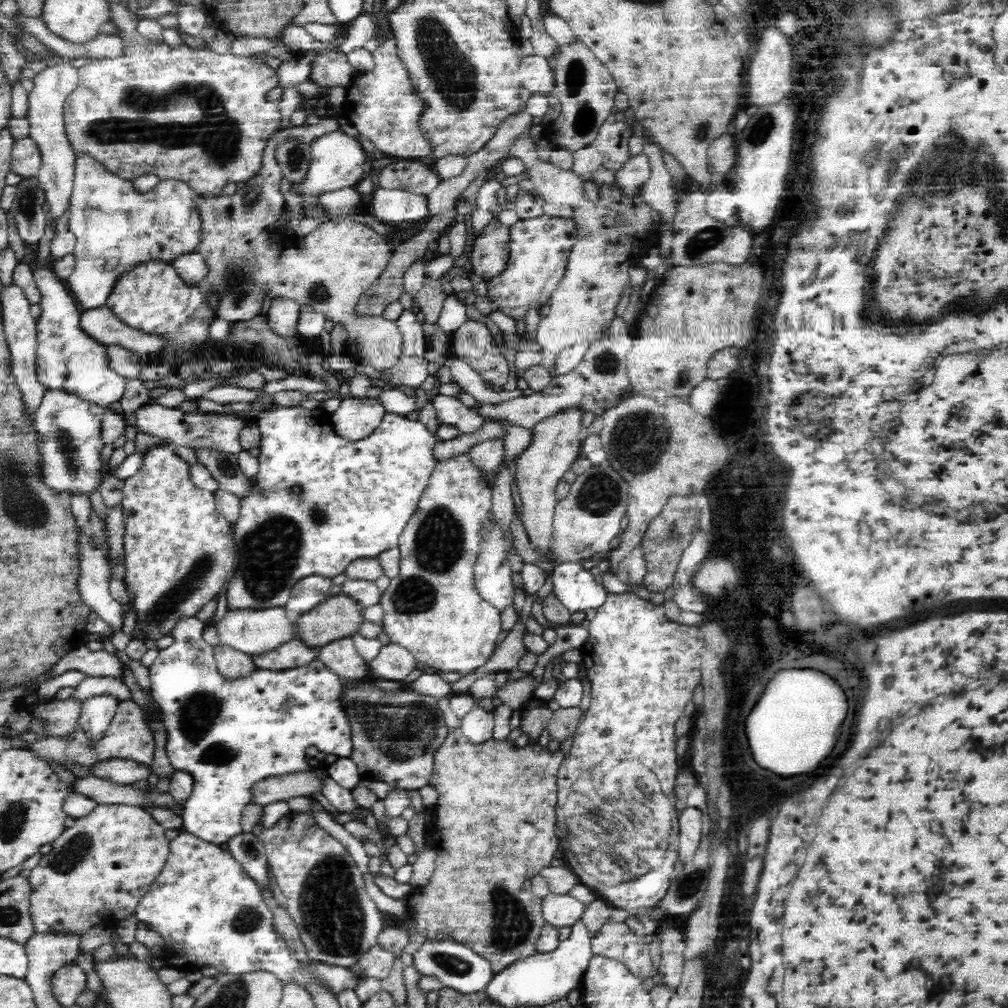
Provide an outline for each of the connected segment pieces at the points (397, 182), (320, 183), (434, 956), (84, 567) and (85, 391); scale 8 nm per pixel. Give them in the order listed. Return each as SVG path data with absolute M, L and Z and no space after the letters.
M400 159L378 172L382 188L405 190L418 196L428 196L440 182L438 175L417 160Z
M336 130L336 132L324 134L322 138L314 140L310 145L312 152L310 170L308 170L304 184L291 184L291 190L294 194L309 194L318 197L319 194L341 188L355 188L358 182L366 177L368 156L366 156L360 142L357 142L356 138L348 132Z
M426 940L413 954L414 966L422 976L434 976L444 986L456 989L462 994L485 991L494 979L490 961L466 945L453 940L432 942Z
M78 528L77 530L77 547L78 547L78 580L77 589L82 600L89 606L91 611L96 612L108 625L114 627L114 632L122 630L123 618L125 617L122 605L110 594L110 578L111 570L107 564L105 552L96 548L94 538L92 538L92 530L90 528Z
M24 243L23 262L30 267L31 277L38 286L40 298L40 317L36 320L37 352L35 373L38 380L47 389L65 390L78 395L85 401L108 406L122 398L127 379L115 373L107 361L107 348L98 345L90 336L80 330L81 311L68 294L60 280L55 278L52 270L36 262L37 252Z

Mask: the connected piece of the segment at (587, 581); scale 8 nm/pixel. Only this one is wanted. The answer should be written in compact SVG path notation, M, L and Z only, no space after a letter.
M578 562L554 567L553 591L571 613L598 609L608 596L604 586L596 583L594 575Z

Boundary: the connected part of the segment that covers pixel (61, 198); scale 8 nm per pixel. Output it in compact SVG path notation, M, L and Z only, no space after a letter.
M68 57L62 62L52 64L35 74L34 87L28 94L28 111L26 119L30 121L29 137L36 141L41 154L41 163L37 174L44 193L46 193L48 216L54 219L54 223L69 205L73 191L73 176L75 175L76 153L72 143L68 140L63 121L63 102L65 98L76 88L79 83L78 71Z

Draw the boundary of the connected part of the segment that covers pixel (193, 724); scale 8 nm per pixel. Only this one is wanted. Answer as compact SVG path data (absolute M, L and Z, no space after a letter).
M185 616L176 619L170 635L174 643L159 651L153 664L149 666L152 684L152 697L160 705L164 714L168 733L166 751L172 767L186 770L194 779L193 790L187 798L182 819L187 832L194 834L204 842L216 845L228 842L243 834L242 811L250 804L249 788L259 780L282 774L302 774L315 772L321 782L321 793L340 813L352 812L358 815L358 822L365 822L370 808L356 805L350 789L342 788L327 771L306 762L306 749L316 746L326 755L334 754L339 758L351 758L353 752L350 716L345 705L345 691L355 688L356 681L341 679L321 660L312 660L306 666L292 670L262 670L256 668L250 676L226 681L221 677L215 663L213 646L202 637L205 622L198 617Z

